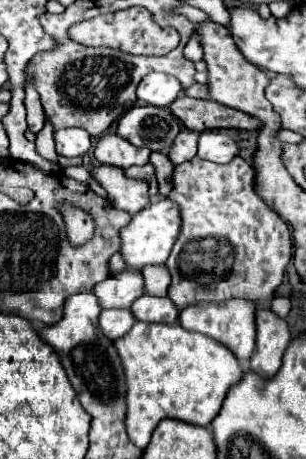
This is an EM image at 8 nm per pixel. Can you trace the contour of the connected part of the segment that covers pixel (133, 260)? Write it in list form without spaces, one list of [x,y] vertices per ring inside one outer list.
[[[167,198],[153,202],[149,208],[137,212],[127,226],[121,228],[121,256],[125,264],[131,270],[141,270],[149,264],[165,264],[165,258],[169,256],[169,250],[173,248],[173,242],[177,240],[181,228],[181,216],[175,206],[175,202],[169,202]]]

